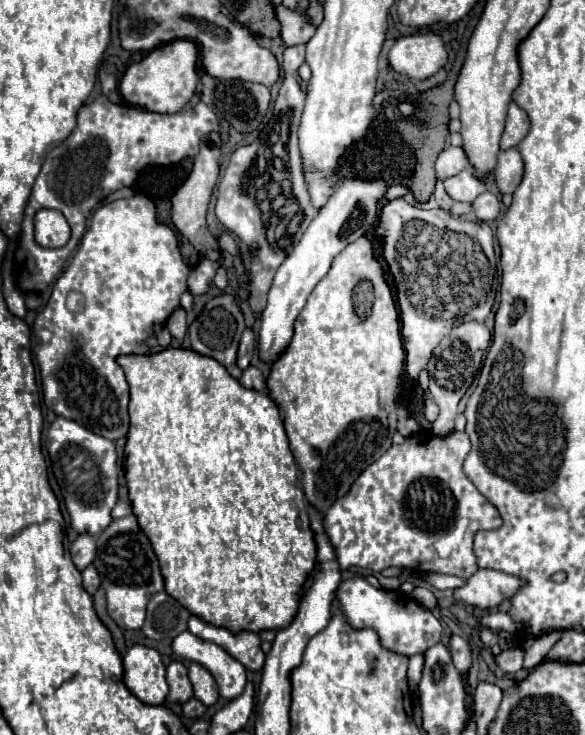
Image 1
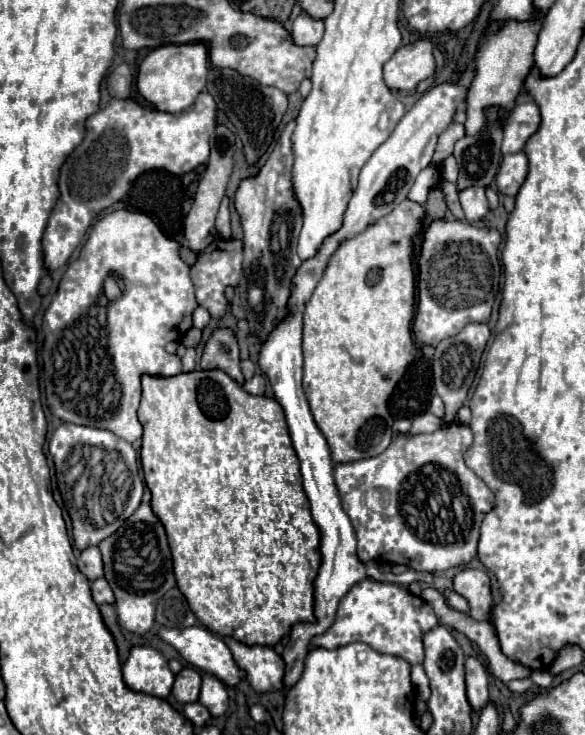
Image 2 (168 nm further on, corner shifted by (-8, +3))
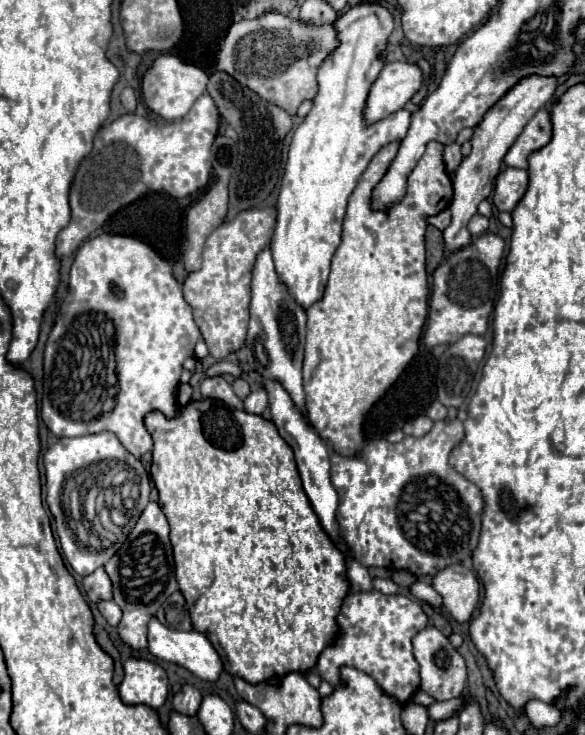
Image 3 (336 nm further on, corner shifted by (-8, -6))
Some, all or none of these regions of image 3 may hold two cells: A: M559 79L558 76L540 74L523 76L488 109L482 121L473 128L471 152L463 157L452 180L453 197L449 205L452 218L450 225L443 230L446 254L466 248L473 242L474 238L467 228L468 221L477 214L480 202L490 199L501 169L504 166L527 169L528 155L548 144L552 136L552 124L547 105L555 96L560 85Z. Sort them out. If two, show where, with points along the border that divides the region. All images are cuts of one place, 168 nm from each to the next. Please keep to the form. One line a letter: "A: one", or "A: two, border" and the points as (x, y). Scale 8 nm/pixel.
A: two, border (546, 108), (540, 109), (523, 126), (503, 156), (502, 163), (504, 165)

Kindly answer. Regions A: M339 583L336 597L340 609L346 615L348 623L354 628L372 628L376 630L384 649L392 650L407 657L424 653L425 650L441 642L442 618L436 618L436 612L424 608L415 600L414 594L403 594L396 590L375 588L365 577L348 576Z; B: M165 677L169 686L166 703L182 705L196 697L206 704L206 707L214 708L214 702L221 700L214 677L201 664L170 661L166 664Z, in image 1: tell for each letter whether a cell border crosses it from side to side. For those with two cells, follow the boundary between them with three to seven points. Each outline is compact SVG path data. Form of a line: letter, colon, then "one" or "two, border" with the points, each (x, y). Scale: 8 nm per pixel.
A: one
B: two, border (188, 664), (188, 677), (192, 686), (193, 696)

